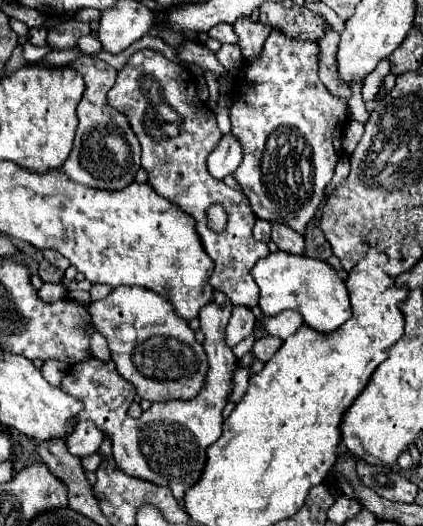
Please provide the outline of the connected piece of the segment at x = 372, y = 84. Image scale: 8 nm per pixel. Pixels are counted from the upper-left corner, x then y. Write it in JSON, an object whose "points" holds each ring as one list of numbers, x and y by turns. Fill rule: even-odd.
{"points":[[384,60,384,62,378,64,376,70,364,80,364,86,362,86,362,100,364,100,364,102,372,100,372,98,378,94,378,90,380,90,380,86,384,84,384,78,386,78,388,72,390,72,390,62]]}

